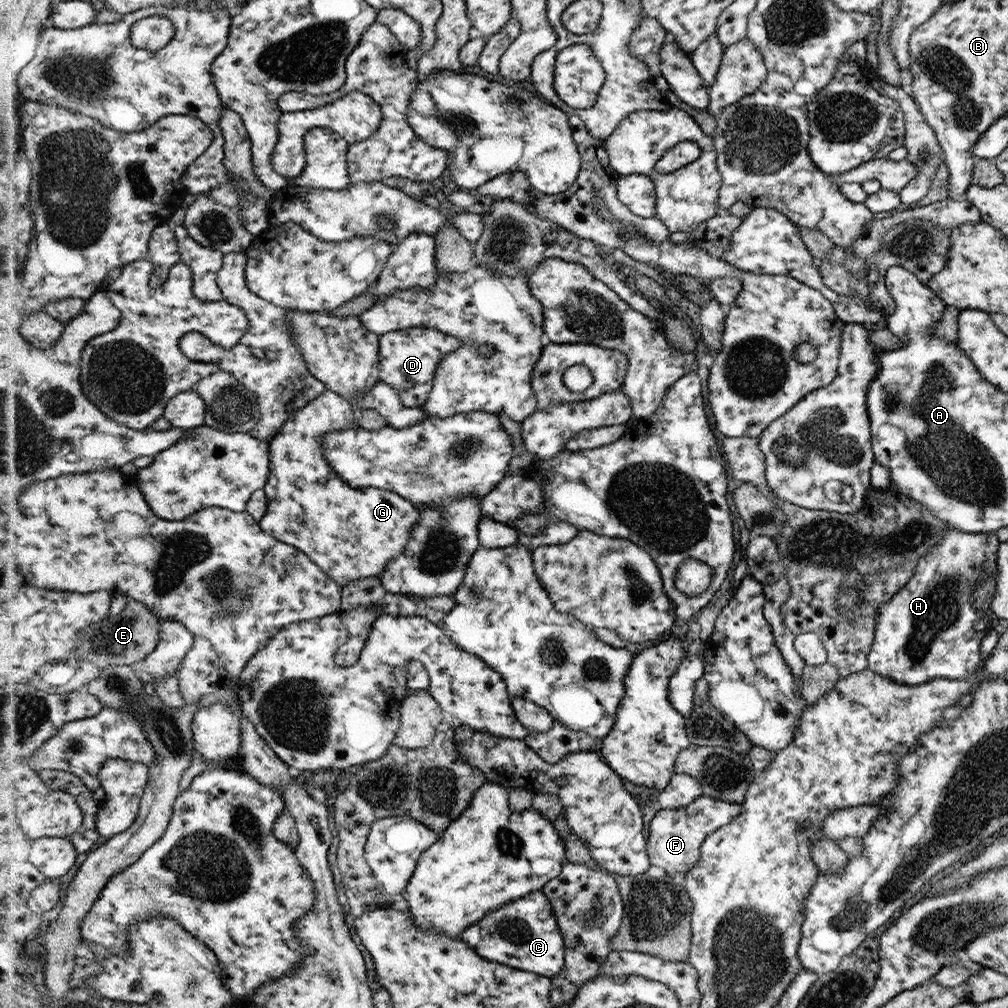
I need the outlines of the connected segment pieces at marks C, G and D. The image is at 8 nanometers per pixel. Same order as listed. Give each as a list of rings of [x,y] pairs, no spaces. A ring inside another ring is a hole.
[[[541,890],[527,894],[515,902],[486,915],[459,938],[492,963],[502,963],[518,970],[552,978],[564,966],[564,939],[554,918],[554,906]]]
[[[329,389],[293,413],[276,436],[269,440],[271,473],[263,488],[268,508],[266,514],[259,520],[263,531],[305,551],[309,558],[341,587],[368,577],[378,579],[385,573],[389,564],[405,552],[410,535],[421,519],[419,508],[409,499],[402,498],[402,495],[391,490],[352,487],[325,458],[325,435],[354,427],[357,414],[358,411],[352,404]]]
[[[414,327],[396,332],[386,332],[380,337],[381,370],[379,379],[395,388],[401,397],[401,401],[408,408],[422,407],[426,404],[429,394],[433,390],[433,378],[436,376],[442,358],[459,350],[461,346],[460,338],[454,338],[453,335],[448,335],[432,328]]]

